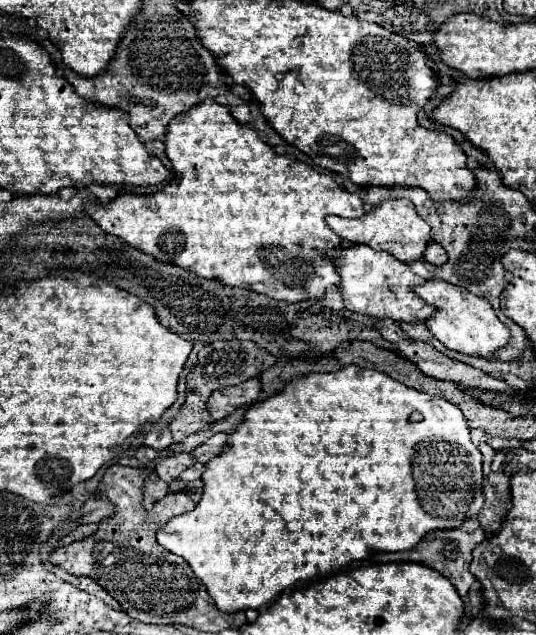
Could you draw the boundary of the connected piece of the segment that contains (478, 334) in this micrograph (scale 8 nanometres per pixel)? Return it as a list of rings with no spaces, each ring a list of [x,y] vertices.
[[[427,279],[423,285],[411,287],[413,293],[417,293],[423,301],[435,307],[435,313],[425,319],[425,325],[437,337],[447,349],[467,353],[467,355],[481,355],[491,359],[491,355],[505,347],[511,339],[509,329],[497,319],[493,307],[483,297],[473,295],[465,287],[457,287],[451,283],[445,283],[441,279]]]

